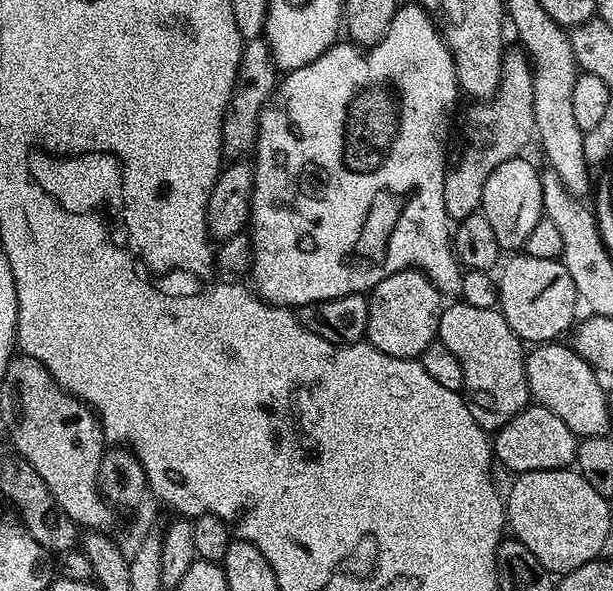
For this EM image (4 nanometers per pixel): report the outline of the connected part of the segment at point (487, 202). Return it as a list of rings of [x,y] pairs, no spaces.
[[[514,156],[508,162],[500,162],[492,174],[484,182],[484,194],[480,211],[486,215],[492,231],[496,233],[496,242],[500,242],[503,250],[522,250],[526,247],[528,234],[536,227],[536,222],[544,219],[542,210],[542,175],[539,169],[534,169],[534,164],[522,156]]]

